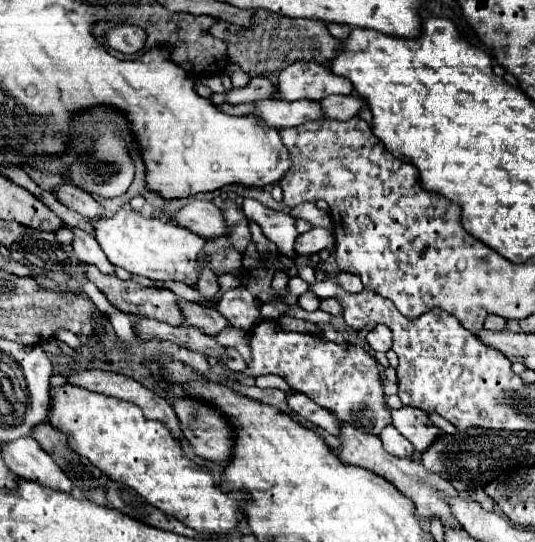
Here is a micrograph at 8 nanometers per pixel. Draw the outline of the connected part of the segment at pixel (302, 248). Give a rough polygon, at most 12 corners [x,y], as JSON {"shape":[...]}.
{"shape":[[312,227],[296,237],[296,253],[312,255],[334,245],[334,233]]}

